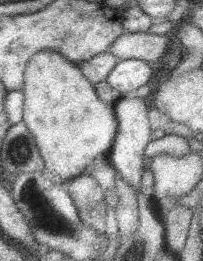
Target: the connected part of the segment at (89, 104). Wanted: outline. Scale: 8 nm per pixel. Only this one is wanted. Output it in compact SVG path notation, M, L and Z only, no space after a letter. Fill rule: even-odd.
M41 50L31 56L25 68L25 86L21 92L25 96L23 122L39 146L49 178L65 184L87 174L95 160L109 154L119 126L115 108L101 102L95 86L83 76L79 64L65 60L55 50Z

